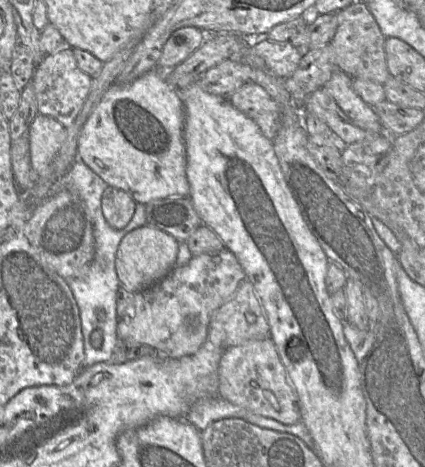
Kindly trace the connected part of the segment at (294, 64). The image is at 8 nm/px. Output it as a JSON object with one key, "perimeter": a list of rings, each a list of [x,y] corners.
{"perimeter":[[[266,38],[251,44],[253,51],[261,57],[266,67],[276,76],[285,79],[298,68],[303,50],[289,42],[280,42]]]}

